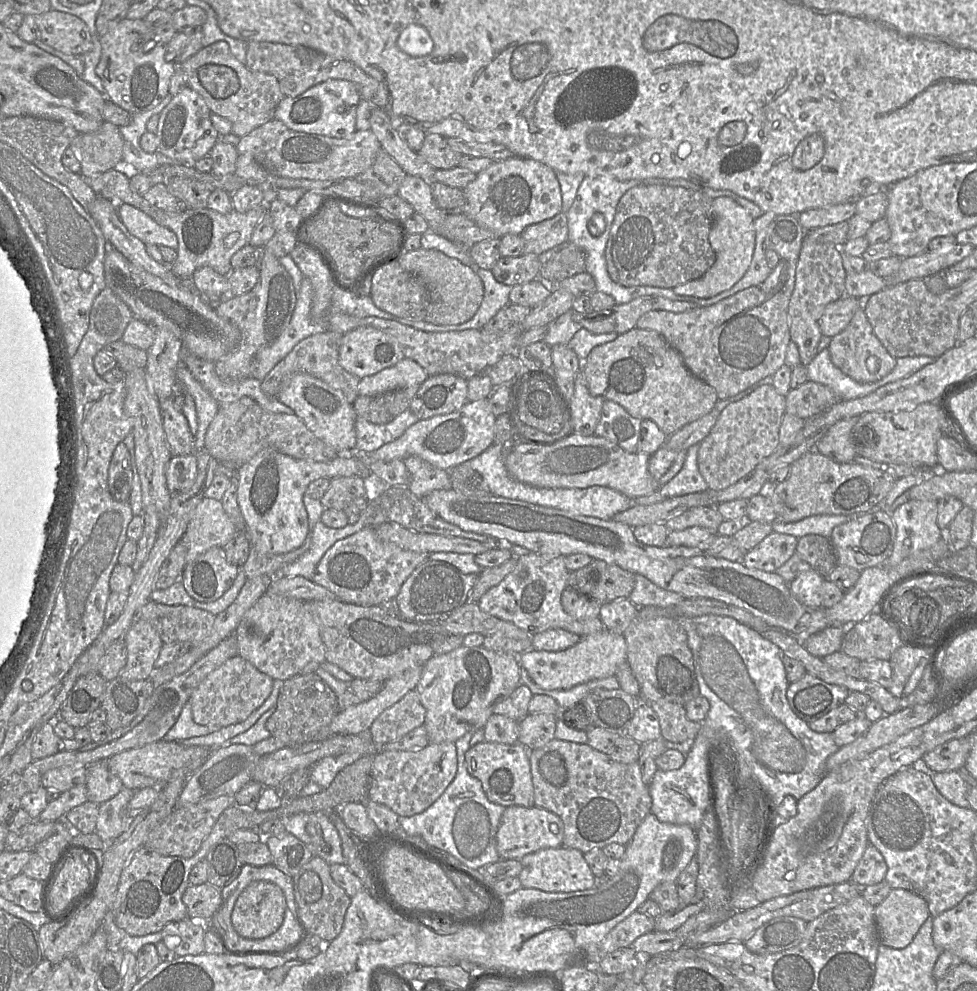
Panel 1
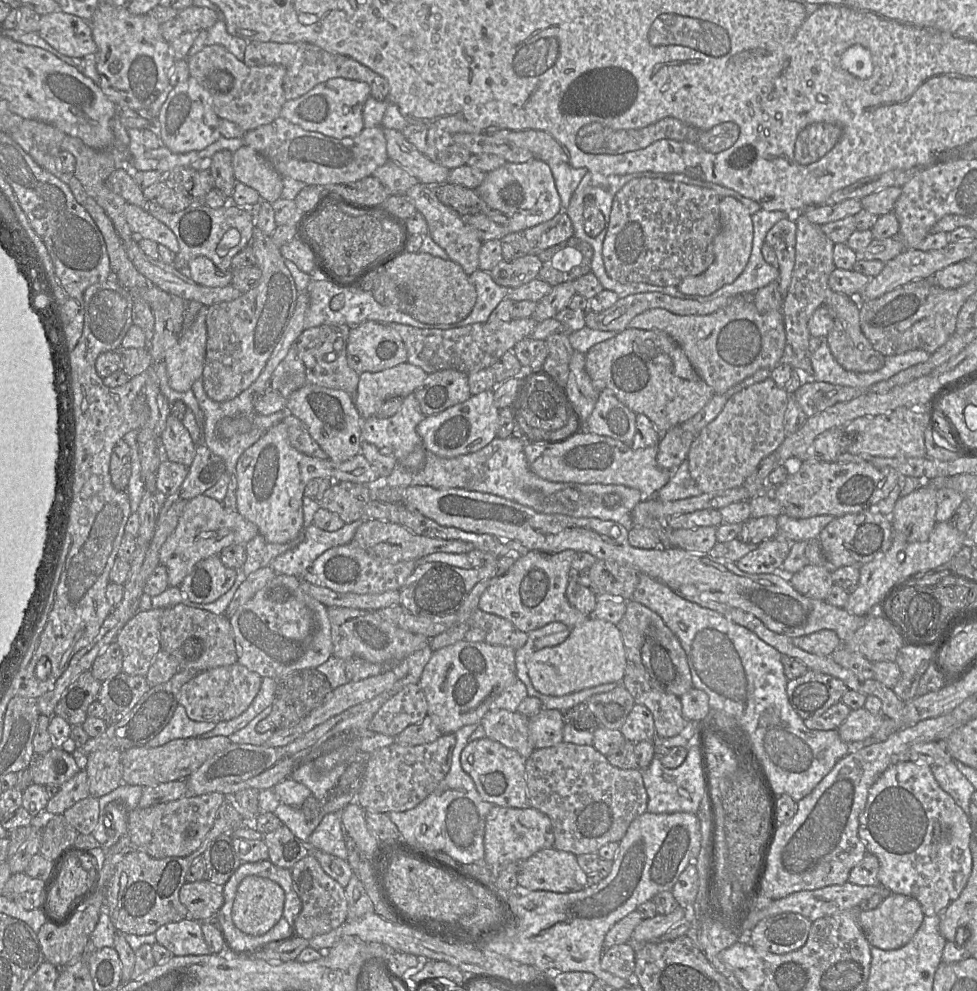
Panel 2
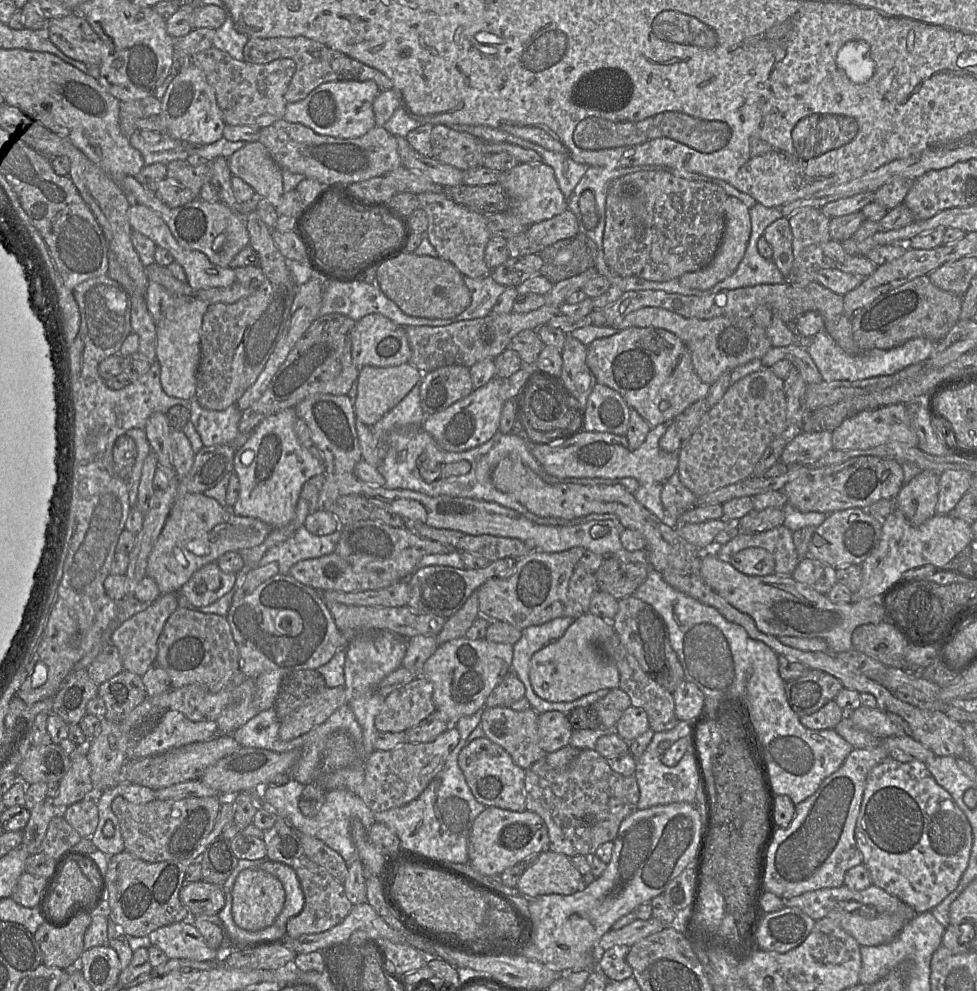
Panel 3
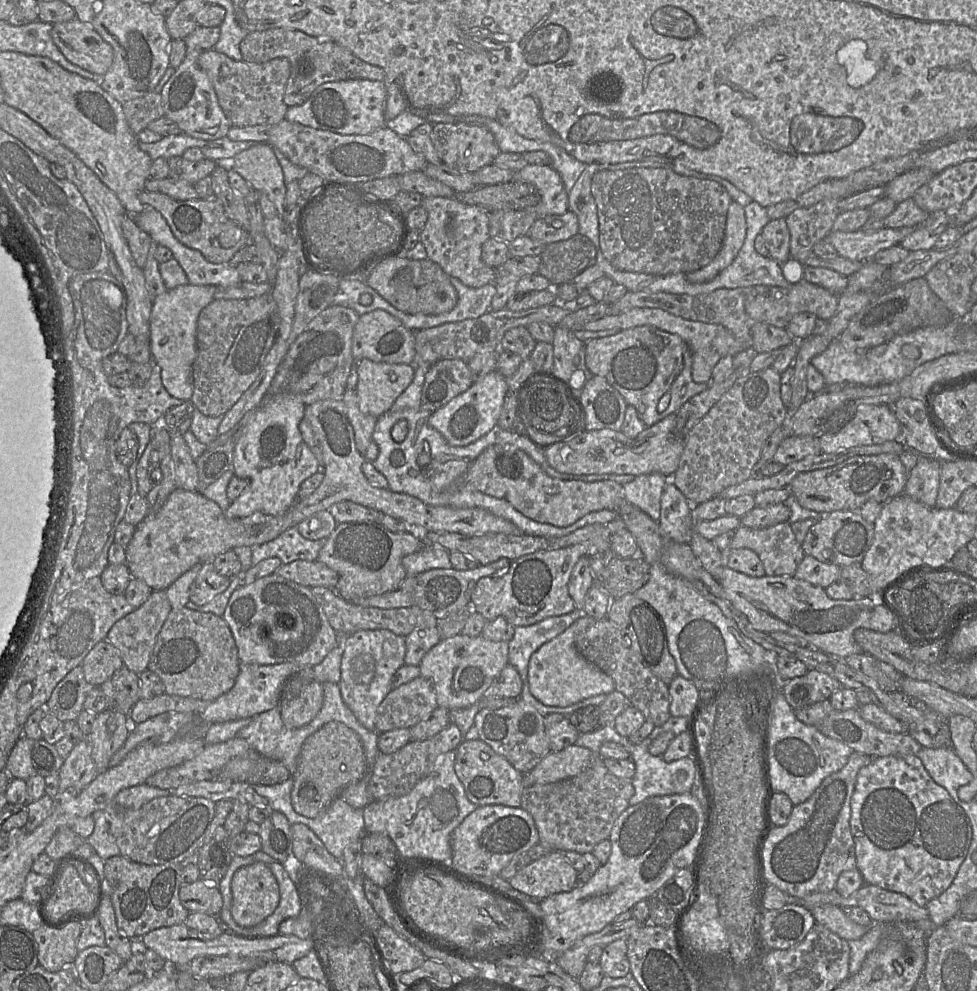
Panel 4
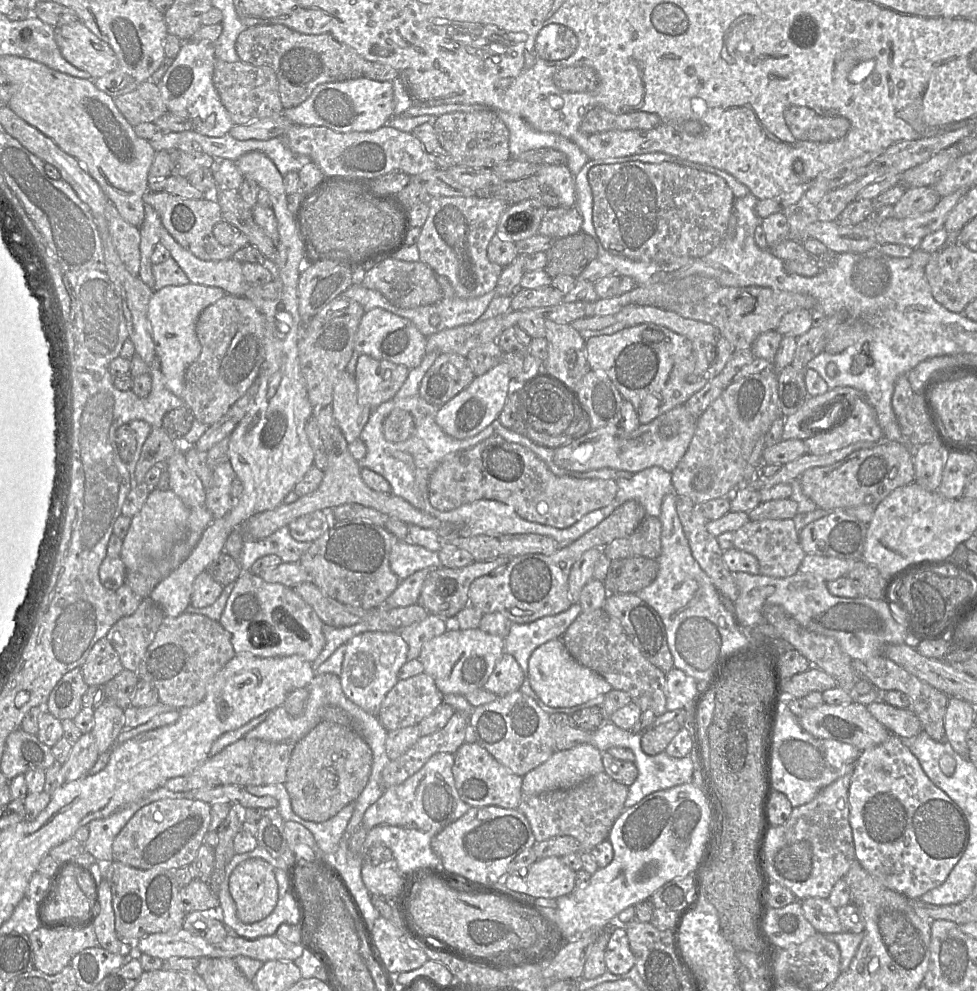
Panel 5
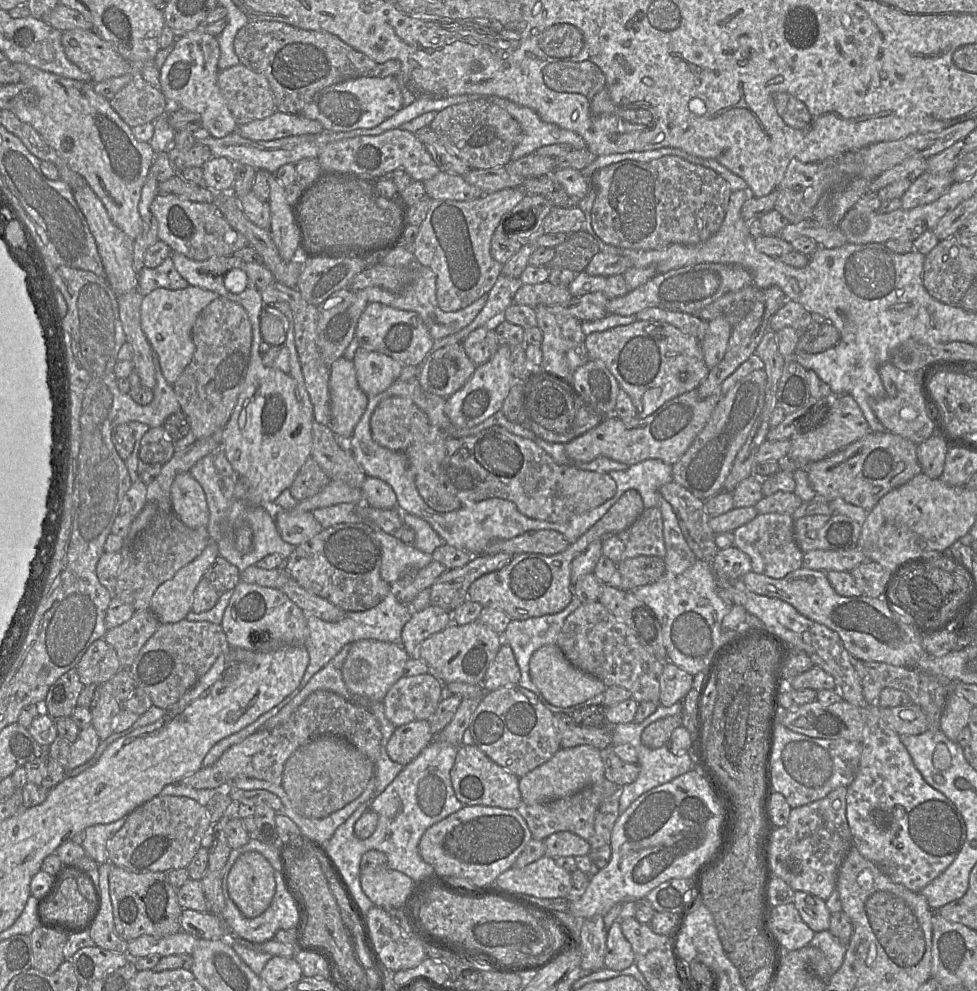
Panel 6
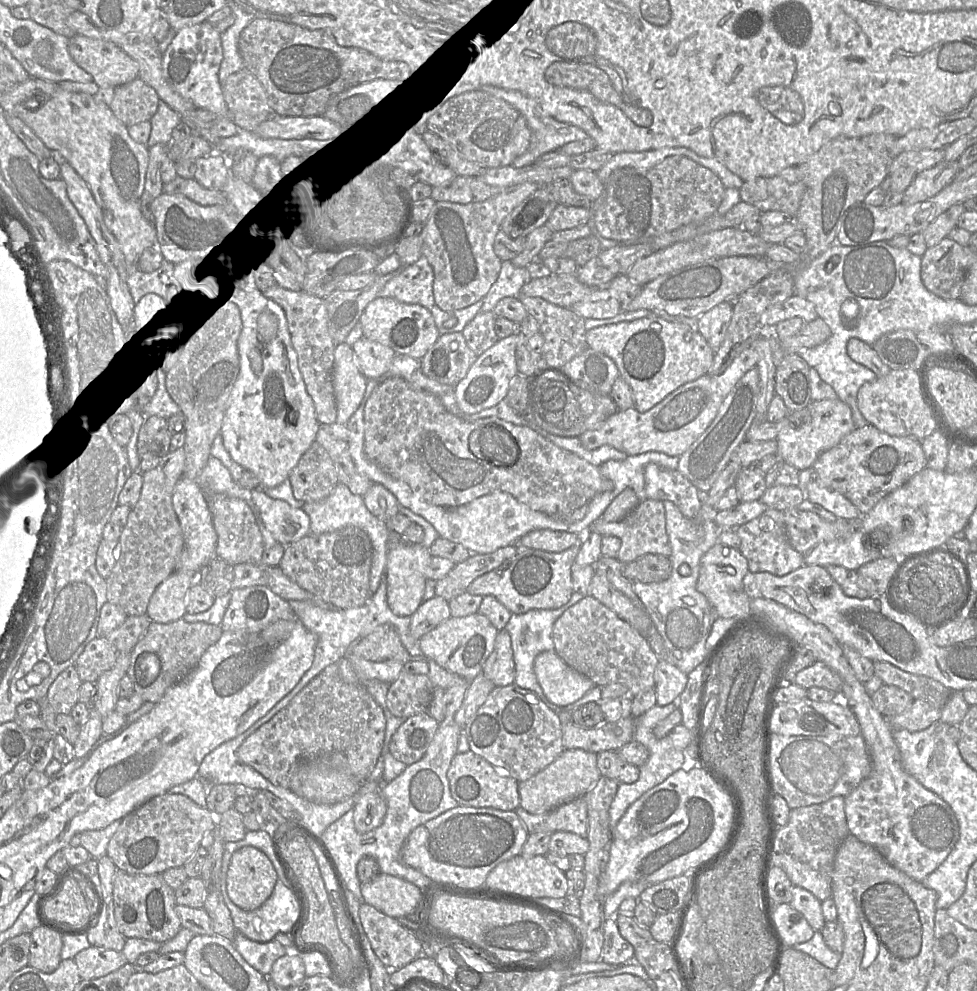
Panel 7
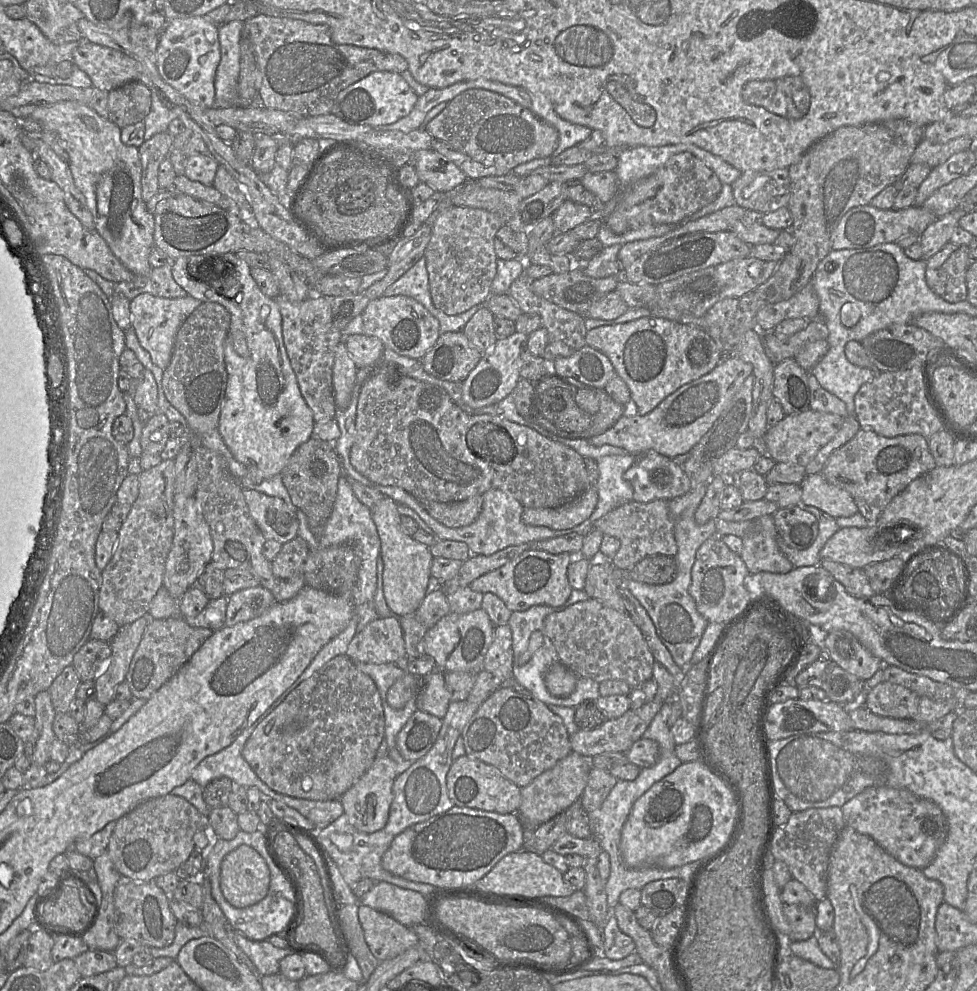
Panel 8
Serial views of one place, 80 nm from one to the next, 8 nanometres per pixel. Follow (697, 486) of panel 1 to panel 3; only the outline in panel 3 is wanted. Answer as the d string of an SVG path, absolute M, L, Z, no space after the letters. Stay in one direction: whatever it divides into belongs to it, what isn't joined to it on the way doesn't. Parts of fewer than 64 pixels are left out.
M676 471L662 484L661 501L667 513L667 521L677 526L678 518L695 506L697 496L685 487Z

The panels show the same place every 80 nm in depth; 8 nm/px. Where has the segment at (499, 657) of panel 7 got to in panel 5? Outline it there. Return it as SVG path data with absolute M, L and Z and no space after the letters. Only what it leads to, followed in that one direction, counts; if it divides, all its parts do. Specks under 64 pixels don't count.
M504 652L483 688L497 696L504 696L520 689L523 671L516 659Z

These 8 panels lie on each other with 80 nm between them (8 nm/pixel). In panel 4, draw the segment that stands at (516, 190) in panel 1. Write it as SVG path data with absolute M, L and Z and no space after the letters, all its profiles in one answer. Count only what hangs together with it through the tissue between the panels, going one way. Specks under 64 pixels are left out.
M528 164L516 172L514 180L530 183L538 190L541 199L534 206L538 217L568 211L568 192L560 174L551 165Z

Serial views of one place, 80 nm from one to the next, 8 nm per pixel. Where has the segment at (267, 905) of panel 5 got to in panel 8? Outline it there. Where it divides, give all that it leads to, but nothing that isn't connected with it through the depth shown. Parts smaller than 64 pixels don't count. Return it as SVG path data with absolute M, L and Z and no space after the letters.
M240 845L223 858L220 888L232 906L245 908L256 904L267 895L269 884L269 867L252 846Z

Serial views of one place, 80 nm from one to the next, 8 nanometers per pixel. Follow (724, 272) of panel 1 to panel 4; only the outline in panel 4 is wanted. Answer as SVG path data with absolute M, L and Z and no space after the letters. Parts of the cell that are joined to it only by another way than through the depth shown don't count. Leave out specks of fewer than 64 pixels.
M732 201L728 208L725 237L719 252L707 266L685 273L687 280L691 283L704 283L714 279L736 258L743 246L746 230L744 207Z

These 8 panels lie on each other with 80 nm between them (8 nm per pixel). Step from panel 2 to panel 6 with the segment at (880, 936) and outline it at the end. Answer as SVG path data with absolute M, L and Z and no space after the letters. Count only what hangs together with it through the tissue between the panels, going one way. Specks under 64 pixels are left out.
M795 891L792 903L797 908L802 920L814 932L829 929L831 913L825 900L808 892Z

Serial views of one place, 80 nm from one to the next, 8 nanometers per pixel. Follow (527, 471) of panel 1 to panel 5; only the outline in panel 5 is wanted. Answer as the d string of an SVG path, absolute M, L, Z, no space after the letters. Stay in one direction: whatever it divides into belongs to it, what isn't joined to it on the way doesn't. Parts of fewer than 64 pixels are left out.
M679 405L647 424L640 424L634 431L625 431L619 425L591 429L581 437L571 438L555 448L554 461L561 468L573 471L613 468L636 473L658 466L672 473L689 447L697 419L684 405Z

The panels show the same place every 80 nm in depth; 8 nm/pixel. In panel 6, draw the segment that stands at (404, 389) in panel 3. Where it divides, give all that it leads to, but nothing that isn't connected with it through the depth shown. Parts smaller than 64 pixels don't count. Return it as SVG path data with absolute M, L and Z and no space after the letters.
M358 347L353 362L358 384L367 396L387 390L400 377L404 366L385 354L363 347Z

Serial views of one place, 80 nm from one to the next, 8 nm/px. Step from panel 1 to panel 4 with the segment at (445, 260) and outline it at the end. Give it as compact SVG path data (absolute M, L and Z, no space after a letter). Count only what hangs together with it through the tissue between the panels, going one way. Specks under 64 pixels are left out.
M400 256L385 259L374 265L365 282L396 309L408 314L449 312L458 300L450 276L429 259L413 260Z

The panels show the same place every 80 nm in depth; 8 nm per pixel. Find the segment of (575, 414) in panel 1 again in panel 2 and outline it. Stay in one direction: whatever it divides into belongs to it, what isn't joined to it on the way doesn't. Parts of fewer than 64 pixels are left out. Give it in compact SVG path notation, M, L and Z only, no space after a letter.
M574 350L568 363L569 377L566 384L567 394L578 420L578 433L586 430L586 422L600 393L593 386L591 378L585 370L585 359L586 355L584 353Z

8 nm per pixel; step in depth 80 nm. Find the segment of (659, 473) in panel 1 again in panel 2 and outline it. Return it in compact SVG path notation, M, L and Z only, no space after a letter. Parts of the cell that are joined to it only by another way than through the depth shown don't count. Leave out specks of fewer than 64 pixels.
M680 425L662 433L658 443L657 465L662 469L674 471L687 459L694 438L695 435L683 430Z

